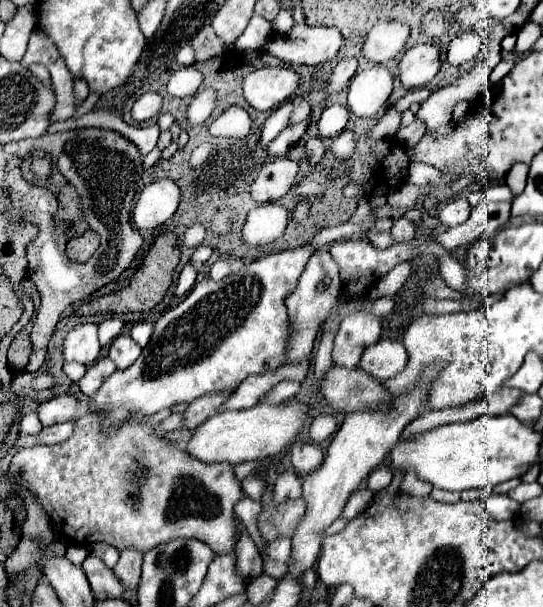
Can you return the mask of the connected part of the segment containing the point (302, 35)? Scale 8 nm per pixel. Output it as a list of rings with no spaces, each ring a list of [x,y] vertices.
[[[295,24],[286,33],[275,32],[265,44],[265,52],[285,60],[287,64],[317,66],[333,60],[341,48],[337,28]]]

